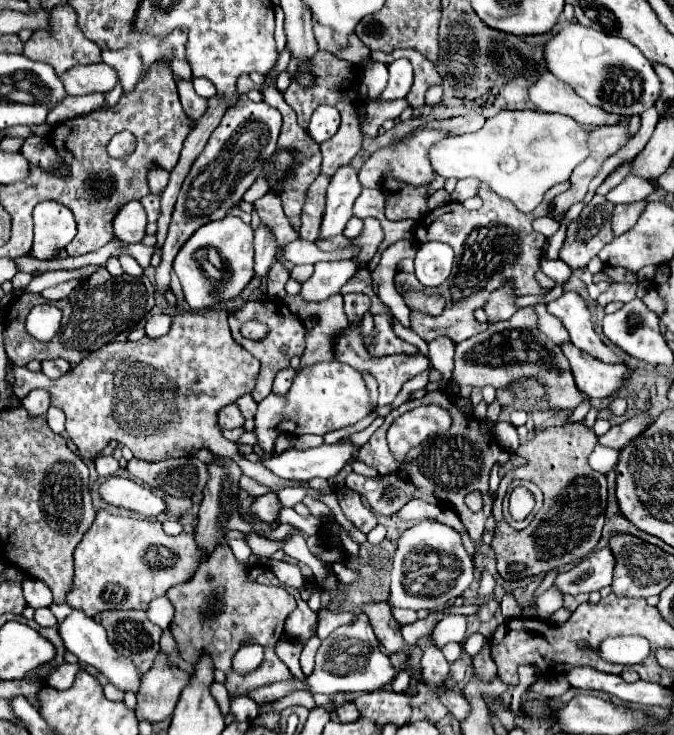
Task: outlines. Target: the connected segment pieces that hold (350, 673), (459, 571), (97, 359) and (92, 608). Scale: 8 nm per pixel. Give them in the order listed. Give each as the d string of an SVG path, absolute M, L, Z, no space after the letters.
M358 614L354 622L336 628L326 640L322 640L316 654L316 668L306 680L290 678L284 682L274 682L246 692L246 696L250 696L258 704L272 704L298 690L310 692L310 694L338 694L338 692L364 694L364 692L380 690L394 678L396 678L396 670L390 662L390 656L380 648L374 636L374 630L370 626L370 620L364 614Z
M422 520L408 528L400 538L392 562L390 604L410 610L440 610L458 598L472 582L472 558L466 554L460 534L434 520Z
M208 308L208 310L204 310L202 314L192 312L192 310L190 310L190 312L178 312L176 316L172 316L172 328L170 328L170 332L168 332L166 336L162 336L162 338L148 338L148 336L146 336L146 338L142 338L142 340L138 340L138 342L130 342L130 340L128 340L128 342L112 342L112 344L106 344L106 346L102 346L100 350L88 354L72 372L64 374L64 376L58 378L58 380L50 380L44 372L30 372L28 368L16 368L16 366L14 366L14 394L22 400L22 398L30 392L30 388L44 388L44 390L48 390L50 396L52 396L52 406L62 408L64 414L66 414L66 432L70 434L72 442L76 444L80 458L94 460L112 440L118 442L118 444L122 444L122 446L126 446L126 448L130 448L136 458L146 460L146 462L160 462L160 460L168 460L168 458L190 456L190 454L196 454L202 446L206 446L206 448L208 448L212 454L216 454L216 456L224 456L224 458L236 460L236 464L240 466L242 474L246 474L246 476L258 480L260 484L264 484L264 486L268 486L268 488L272 488L272 490L280 490L280 488L292 486L292 482L286 482L286 480L276 478L272 472L266 470L266 466L264 466L262 462L250 462L250 460L246 460L244 456L240 456L236 444L234 444L234 442L228 442L228 440L222 436L220 426L218 426L218 422L216 422L216 414L218 414L224 406L232 404L236 398L240 398L240 396L244 396L244 394L250 394L250 392L254 390L258 370L260 370L260 362L258 362L252 354L248 354L248 350L244 350L242 346L238 346L232 339L226 310Z
M100 510L96 514L92 528L84 534L82 542L74 552L76 574L74 574L74 586L68 592L66 602L70 608L84 610L84 614L88 614L90 618L104 610L146 610L152 598L166 594L172 586L180 582L188 582L188 578L192 578L192 574L196 572L200 558L202 556L198 554L194 534L182 532L178 536L168 536L162 530L162 524L156 520L122 518L112 516L106 510Z

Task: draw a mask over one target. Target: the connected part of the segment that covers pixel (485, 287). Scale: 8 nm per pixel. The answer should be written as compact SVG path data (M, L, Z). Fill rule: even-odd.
M568 182L564 184L556 184L552 186L546 194L542 204L530 212L530 214L522 214L512 202L508 202L506 198L500 198L490 186L485 183L480 184L478 196L484 200L480 210L466 210L460 202L448 202L432 212L432 218L424 218L424 222L428 224L426 228L416 226L416 240L418 242L430 242L430 240L438 240L444 242L448 246L454 248L454 268L450 278L442 286L438 288L438 292L446 298L446 310L442 316L424 316L424 314L410 314L410 322L412 322L412 330L424 340L424 342L432 342L440 336L448 336L452 342L462 342L468 340L474 334L480 334L486 330L486 324L476 322L474 318L474 310L484 308L484 302L488 302L488 296L504 286L504 282L512 282L512 290L516 290L518 296L526 296L526 294L542 294L540 284L534 278L536 268L540 266L540 258L544 254L544 244L546 238L538 232L532 230L532 222L536 218L546 216L550 202L554 200L554 196L558 196L560 192L564 192L568 188Z

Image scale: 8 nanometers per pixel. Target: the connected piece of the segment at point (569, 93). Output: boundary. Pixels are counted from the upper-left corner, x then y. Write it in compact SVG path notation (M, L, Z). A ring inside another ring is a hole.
M550 72L542 74L540 80L530 88L530 100L542 112L556 112L574 118L584 126L604 126L604 124L622 124L624 116L608 114L602 108L590 106L580 98L568 84L554 78Z

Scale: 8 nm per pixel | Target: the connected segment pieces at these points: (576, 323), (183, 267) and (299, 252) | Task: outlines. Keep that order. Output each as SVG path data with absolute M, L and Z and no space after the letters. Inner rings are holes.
M564 292L558 300L548 302L546 308L550 314L562 320L576 348L580 348L586 354L592 354L592 358L596 356L596 360L602 360L606 364L624 364L624 360L616 356L612 348L608 348L594 332L590 310L576 292Z
M226 216L222 220L214 220L204 224L192 238L180 248L174 270L182 282L184 298L190 304L192 310L208 308L212 304L220 304L226 300L236 298L242 288L252 280L252 268L254 268L254 230L250 224L244 224L238 216ZM210 252L220 254L220 268L214 268L208 260Z
M298 238L284 248L284 254L292 264L316 264L320 260L352 260L356 256L356 246L348 246L348 250L340 252L322 252L314 242Z

